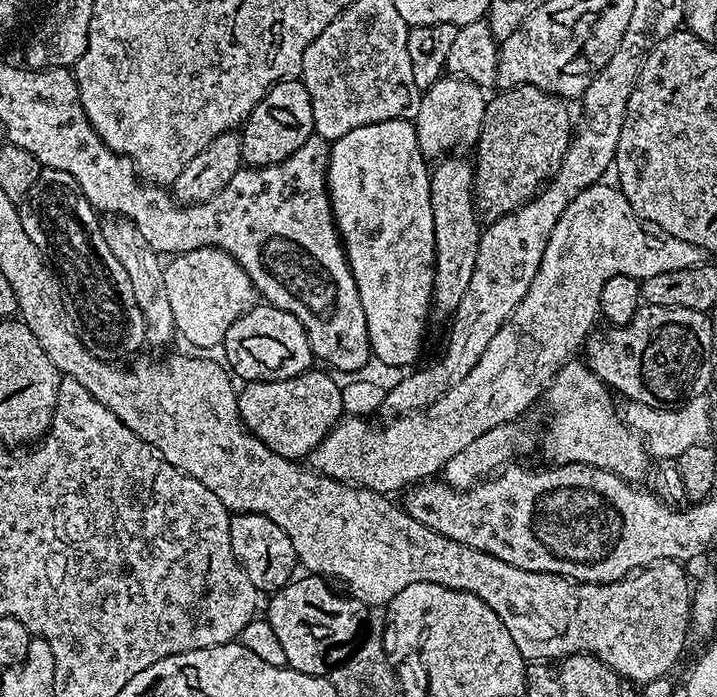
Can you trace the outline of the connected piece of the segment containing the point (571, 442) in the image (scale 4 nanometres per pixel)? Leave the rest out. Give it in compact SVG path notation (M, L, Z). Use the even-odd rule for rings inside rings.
M569 359L556 373L550 385L552 408L556 413L544 436L544 456L549 465L588 464L621 476L629 482L640 482L650 472L650 453L639 431L627 428L616 413L613 393L592 372L587 363Z

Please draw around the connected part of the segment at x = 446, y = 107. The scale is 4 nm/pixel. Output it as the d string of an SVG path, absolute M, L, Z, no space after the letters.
M445 74L438 82L434 82L434 86L423 89L414 123L418 146L425 158L447 157L459 144L475 145L480 136L482 114L486 114L488 102L485 89L470 82L465 76Z

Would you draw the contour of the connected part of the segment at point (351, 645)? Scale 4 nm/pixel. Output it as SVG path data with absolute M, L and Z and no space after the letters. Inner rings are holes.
M304 574L301 580L299 578L289 580L286 587L271 593L269 599L272 601L268 604L266 618L270 626L274 626L274 634L278 634L278 642L282 642L282 650L286 650L288 667L302 674L328 676L332 669L343 664L356 651L365 635L364 623L368 620L369 605L352 594L339 596L328 584L331 583L323 576Z

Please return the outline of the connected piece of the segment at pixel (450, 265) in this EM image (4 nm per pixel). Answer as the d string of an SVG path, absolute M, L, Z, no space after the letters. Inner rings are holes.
M456 154L441 159L431 169L430 202L434 214L434 236L436 242L436 273L432 306L435 315L451 317L456 311L466 286L470 286L470 274L474 274L474 262L478 258L478 242L482 222L476 211L476 194L472 186L474 168L471 163L459 160Z

